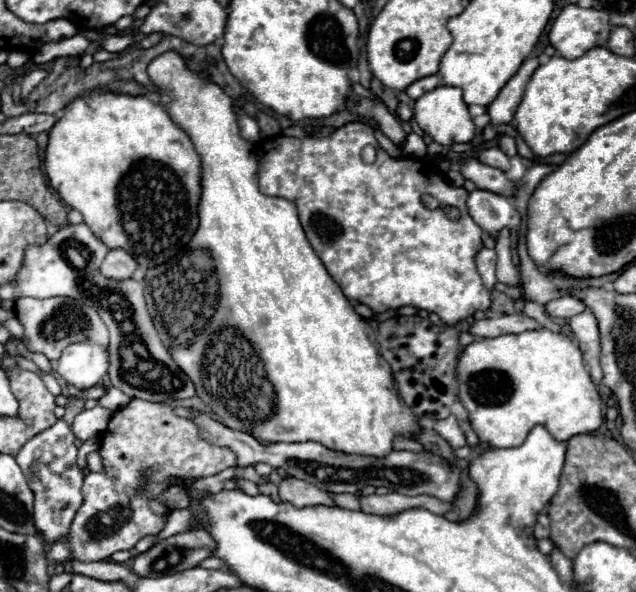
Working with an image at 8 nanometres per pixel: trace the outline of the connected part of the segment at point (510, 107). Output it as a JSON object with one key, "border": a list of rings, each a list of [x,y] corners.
{"border":[[[538,56],[526,58],[522,62],[522,66],[518,68],[518,72],[498,92],[496,100],[488,106],[488,114],[490,114],[490,122],[492,124],[508,124],[514,118],[514,112],[516,112],[520,100],[522,100],[524,88],[528,84],[532,72],[538,68],[538,64],[540,64]]]}

